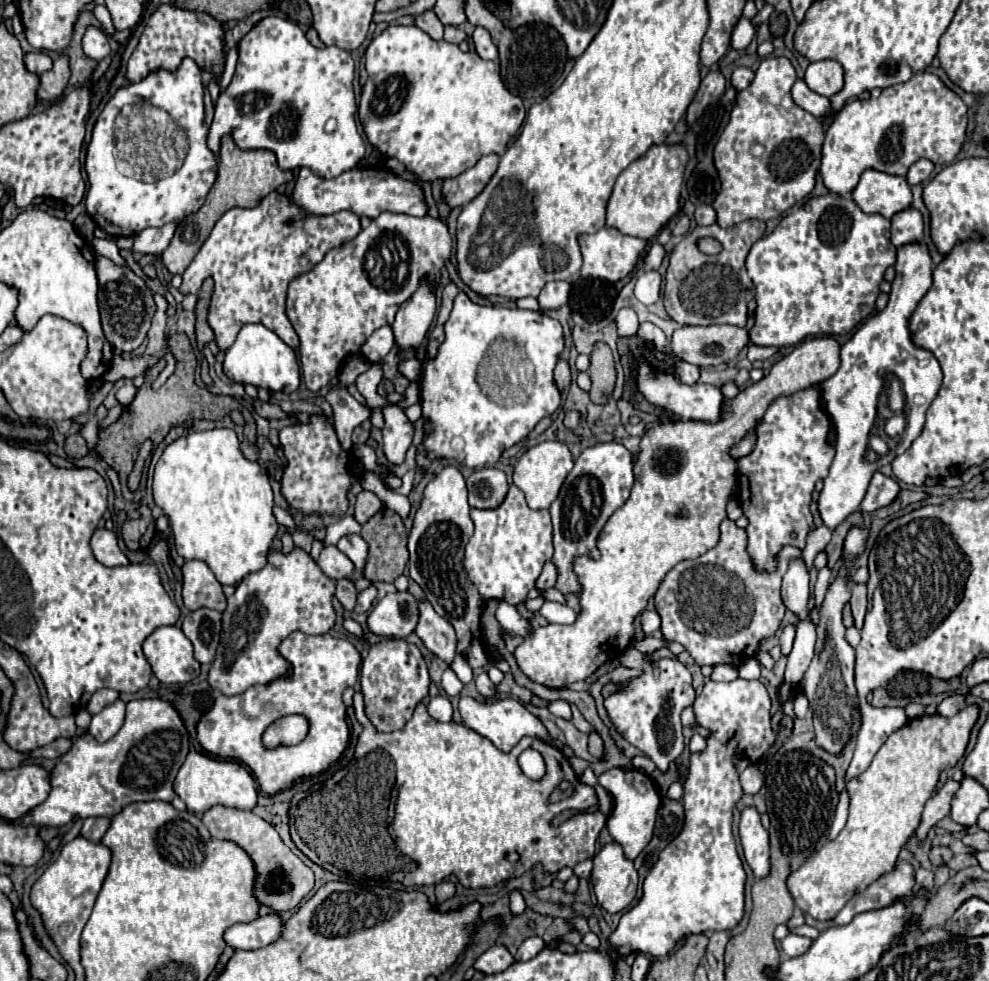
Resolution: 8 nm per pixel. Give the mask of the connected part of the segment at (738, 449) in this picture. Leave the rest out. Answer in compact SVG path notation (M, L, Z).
M751 430L751 432L749 432L737 446L733 446L731 456L733 456L733 458L745 456L745 454L749 454L749 452L753 450L753 446L755 446L755 430Z

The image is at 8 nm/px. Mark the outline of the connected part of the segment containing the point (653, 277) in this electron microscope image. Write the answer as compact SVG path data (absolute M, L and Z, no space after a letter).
M637 272L637 284L635 284L635 296L645 306L653 304L661 296L661 276L659 272Z

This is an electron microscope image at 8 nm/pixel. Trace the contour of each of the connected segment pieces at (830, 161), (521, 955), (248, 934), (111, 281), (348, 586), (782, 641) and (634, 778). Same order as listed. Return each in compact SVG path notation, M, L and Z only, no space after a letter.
M919 72L903 84L885 88L877 98L853 100L843 106L843 110L835 116L835 120L827 126L825 132L821 178L831 192L847 194L857 186L859 176L865 168L875 168L887 174L905 176L909 166L921 158L927 158L933 164L949 164L961 150L965 128L967 128L967 108L963 100L953 90L949 90L939 80L939 76L929 72Z
M533 936L533 938L527 938L521 946L519 946L519 950L517 950L517 954L515 954L515 960L517 962L525 962L525 960L531 960L541 948L543 948L545 944L543 944L543 940L539 938L539 936Z
M267 914L253 922L241 922L225 932L225 942L235 950L255 950L263 948L283 934L283 920L279 914Z
M105 256L96 257L95 268L99 278L99 312L105 338L107 342L111 342L115 354L131 354L143 344L151 328L151 316L155 314L153 294L147 288L147 284L129 268L117 266Z
M349 578L335 580L335 596L343 604L345 610L353 610L355 598L357 598L357 590L353 586L353 580L349 580Z
M785 626L785 630L779 636L779 646L781 646L783 654L789 654L791 652L793 638L795 638L795 626Z
M611 768L599 776L599 784L613 796L613 810L607 820L607 830L619 842L629 860L635 860L653 836L653 826L659 808L659 794L653 780L635 768Z

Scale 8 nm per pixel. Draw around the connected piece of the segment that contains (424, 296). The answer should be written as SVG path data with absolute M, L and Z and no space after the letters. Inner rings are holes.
M427 282L419 286L419 290L399 306L399 312L393 322L395 344L399 350L417 348L435 316L435 296L431 294Z

